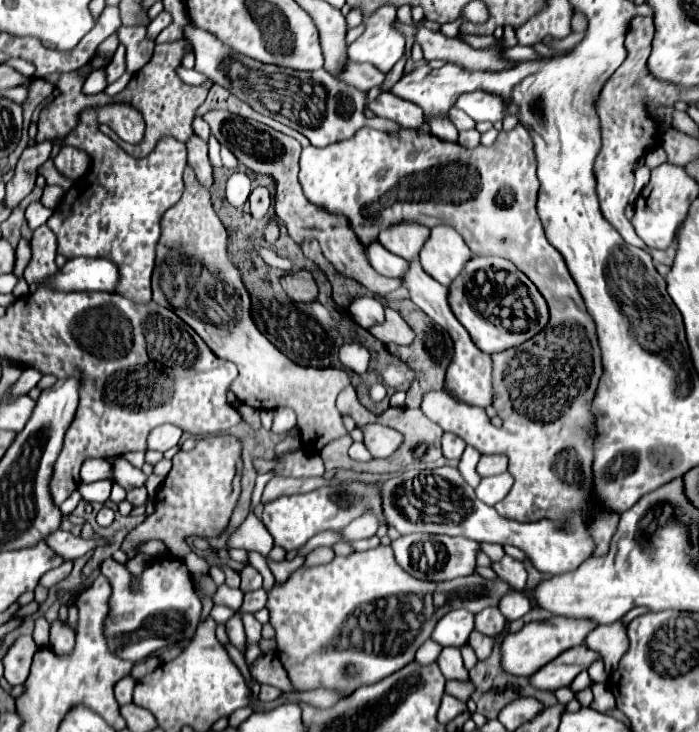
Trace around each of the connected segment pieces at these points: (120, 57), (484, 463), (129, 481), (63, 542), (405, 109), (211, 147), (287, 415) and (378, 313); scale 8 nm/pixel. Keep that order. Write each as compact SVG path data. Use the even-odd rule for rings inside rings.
M119 44L112 58L110 65L106 67L106 73L108 73L108 83L116 81L120 75L123 75L126 71L126 48L124 45Z
M490 455L490 457L482 457L480 459L480 475L494 475L496 473L496 461L506 461L506 457L502 455ZM484 467L484 469L482 469Z
M118 457L114 463L114 481L124 489L130 491L134 487L142 487L146 481L146 475L140 469L132 467L132 465L123 457Z
M58 529L54 535L50 535L46 539L46 543L50 545L50 549L54 549L64 561L68 559L78 559L82 557L86 551L94 549L98 545L98 541L84 541L82 537L76 537L72 533L66 533L62 529Z
M392 93L378 95L376 101L368 105L378 117L386 117L390 121L396 121L402 127L420 127L424 125L424 113L418 105L404 101L400 97L394 97Z
M210 135L210 139L208 139L208 151L210 151L210 163L214 167L222 167L222 161L220 161L220 143L216 141L214 135Z
M278 407L274 409L274 421L272 421L272 433L286 435L292 425L296 425L296 413L290 407Z
M372 297L354 299L352 305L348 307L348 311L350 311L352 319L364 329L370 329L372 325L384 323L384 307Z

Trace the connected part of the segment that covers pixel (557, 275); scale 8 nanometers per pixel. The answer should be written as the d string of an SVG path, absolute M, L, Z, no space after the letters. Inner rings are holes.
M362 127L350 139L332 143L328 147L304 147L298 177L300 185L304 187L304 195L312 203L348 217L362 245L376 239L378 233L392 223L402 219L420 223L422 219L418 217L432 217L428 223L424 223L426 227L434 227L436 223L454 227L474 255L496 255L516 261L516 265L522 267L522 271L534 281L534 285L538 285L542 293L554 293L554 301L550 303L550 321L538 335L522 345L492 353L492 407L502 419L502 429L494 427L484 435L484 439L466 443L476 447L480 453L502 453L508 457L508 471L514 477L514 485L510 493L494 505L500 515L514 521L540 521L546 517L564 523L566 513L594 507L590 477L596 427L590 413L590 401L602 375L600 347L594 321L584 307L572 275L568 273L564 257L558 255L556 249L550 249L536 213L540 183L536 177L536 155L530 131L524 127L524 143L520 145L478 145L476 149L466 149L462 145L442 141L422 129L400 129L398 133L386 133L372 127ZM380 169L386 171L382 179L378 177Z

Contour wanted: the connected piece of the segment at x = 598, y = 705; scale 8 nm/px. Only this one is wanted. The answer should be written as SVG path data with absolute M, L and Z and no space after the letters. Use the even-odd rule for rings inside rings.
M594 683L592 685L592 693L594 693L594 701L592 701L592 709L594 711L608 711L612 707L616 707L614 703L614 695L610 693L610 689L604 685L604 683Z

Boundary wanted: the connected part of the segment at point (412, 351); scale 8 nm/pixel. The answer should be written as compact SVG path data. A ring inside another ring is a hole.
M402 299L402 301L388 301L388 307L396 307L396 311L404 317L404 321L412 327L416 339L414 343L410 345L396 345L396 343L388 343L388 351L398 357L400 361L404 361L412 371L414 371L414 381L410 385L410 389L406 391L406 407L420 407L420 401L422 401L422 393L426 391L440 391L442 385L444 385L444 375L446 375L446 369L452 361L452 339L450 335L440 327L436 325L420 307L416 307L410 299Z

